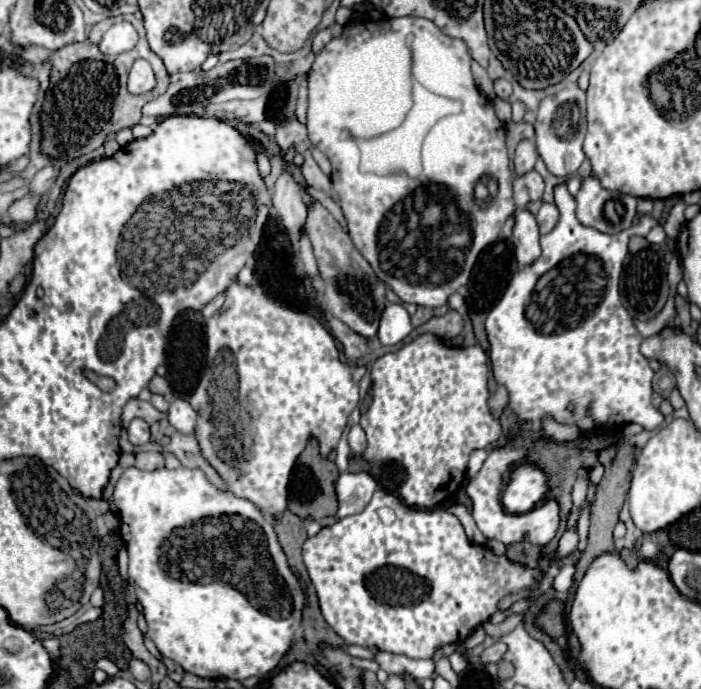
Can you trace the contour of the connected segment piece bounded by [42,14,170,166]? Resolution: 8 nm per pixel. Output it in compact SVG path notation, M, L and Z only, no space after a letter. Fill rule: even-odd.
M124 14L122 20L128 20L130 24L134 24L138 32L138 44L132 50L116 54L116 56L108 56L100 52L98 44L102 40L102 34L116 22L116 18L106 18L90 30L84 42L68 44L60 48L52 58L50 90L48 90L44 108L42 108L42 128L44 128L42 148L48 156L54 158L54 164L58 166L96 150L98 146L106 142L110 132L138 124L142 116L142 106L148 100L164 94L168 88L170 76L164 64L160 62L160 58L152 54L152 50L148 48L142 20L136 20L132 14L130 16ZM142 56L148 56L158 84L154 90L148 92L148 96L130 96L126 90L126 76L134 60Z

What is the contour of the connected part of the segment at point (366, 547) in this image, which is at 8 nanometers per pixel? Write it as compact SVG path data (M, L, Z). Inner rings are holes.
M376 490L370 504L354 514L354 516L346 516L344 520L338 520L336 524L332 526L326 526L322 528L316 536L308 538L302 546L302 556L304 556L304 564L310 572L310 578L312 578L312 584L316 586L316 592L318 592L318 600L320 600L320 608L322 608L322 614L326 618L326 622L336 630L336 634L340 634L344 638L344 642L348 644L358 644L358 646L364 646L364 648L376 648L376 650L386 650L386 652L392 652L392 654L406 654L410 658L432 658L434 652L444 646L444 644L456 644L456 642L464 642L466 636L476 628L480 626L482 622L486 622L494 612L496 612L496 604L498 600L502 600L502 596L510 594L510 592L518 592L522 588L530 588L536 578L538 578L538 570L530 570L530 568L524 568L522 564L514 564L510 562L506 556L496 556L490 548L486 546L478 546L478 544L472 544L466 534L464 534L464 528L460 524L460 520L442 510L442 508L436 508L436 510L422 510L422 508L408 508L400 498L396 498L394 494L388 494L384 490Z

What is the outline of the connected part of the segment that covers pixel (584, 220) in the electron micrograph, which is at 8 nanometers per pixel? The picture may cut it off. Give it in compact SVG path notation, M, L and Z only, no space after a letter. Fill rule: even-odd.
M592 176L584 178L584 184L576 194L576 202L578 202L576 216L578 216L580 224L594 228L598 232L606 232L606 234L614 234L614 232L622 232L622 230L630 228L634 222L634 216L636 216L636 198L634 196L626 194L626 204L620 204L620 196L602 188L600 180L592 178ZM608 200L614 200L614 206L604 206Z

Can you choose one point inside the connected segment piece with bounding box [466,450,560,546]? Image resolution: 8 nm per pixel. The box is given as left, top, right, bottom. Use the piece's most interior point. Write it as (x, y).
(538, 526)

